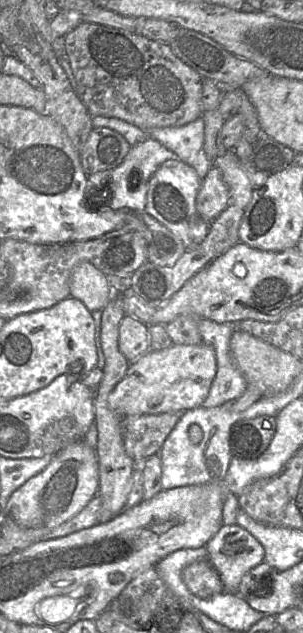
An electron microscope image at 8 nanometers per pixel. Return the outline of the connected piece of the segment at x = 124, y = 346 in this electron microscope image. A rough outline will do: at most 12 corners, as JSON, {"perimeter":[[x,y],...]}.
{"perimeter":[[125,315],[119,350],[129,362],[150,350],[149,326]]}

